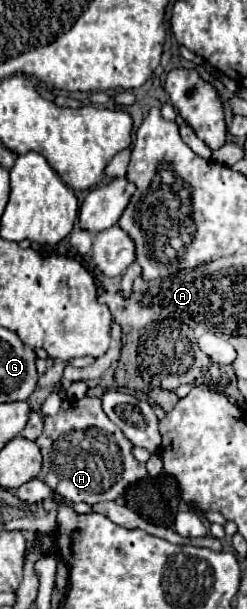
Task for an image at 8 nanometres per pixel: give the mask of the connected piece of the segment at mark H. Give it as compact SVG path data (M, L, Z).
M85 396L81 400L65 400L55 416L45 416L45 430L35 444L43 454L41 480L71 504L117 500L131 484L147 478L145 464L135 460L131 452L133 444L107 418L101 408L101 398Z

